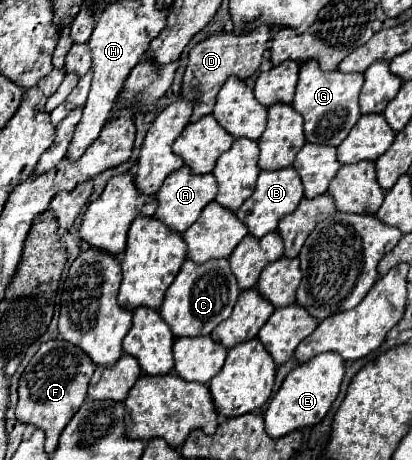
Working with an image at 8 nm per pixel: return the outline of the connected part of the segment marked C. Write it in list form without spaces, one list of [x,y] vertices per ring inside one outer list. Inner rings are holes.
[[[186,259],[172,287],[166,291],[166,299],[160,307],[160,315],[168,323],[176,339],[210,335],[220,321],[226,321],[230,317],[238,295],[240,289],[236,277],[230,271],[228,259],[212,259],[210,263],[202,263],[202,265],[196,265],[190,259]]]

